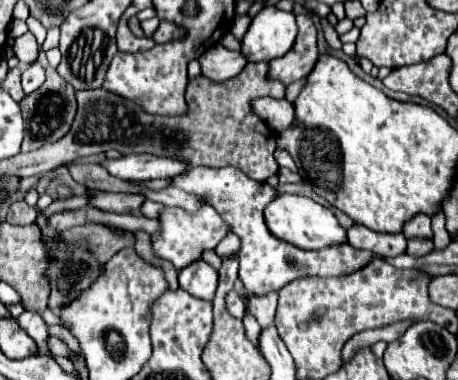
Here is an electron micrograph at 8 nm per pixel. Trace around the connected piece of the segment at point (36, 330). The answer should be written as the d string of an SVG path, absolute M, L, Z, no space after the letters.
M28 310L18 318L18 322L28 332L28 336L36 342L38 352L44 354L44 356L50 356L50 350L48 350L48 326L46 326L46 322L36 312L28 312Z

